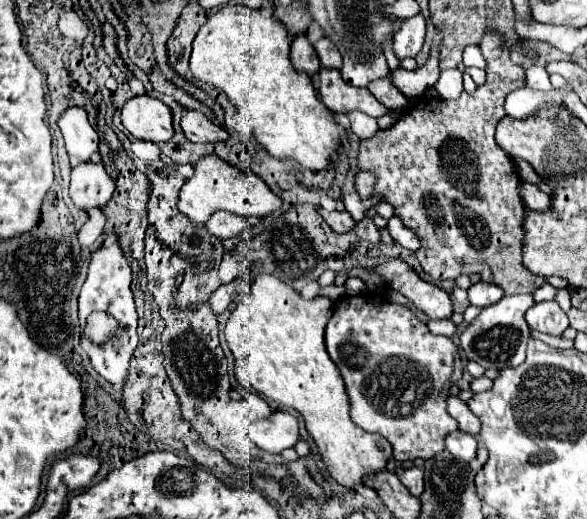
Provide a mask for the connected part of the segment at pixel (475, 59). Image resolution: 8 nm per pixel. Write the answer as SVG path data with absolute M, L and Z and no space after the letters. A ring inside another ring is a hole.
M467 46L463 50L463 64L469 68L469 66L477 66L477 68L485 68L485 60L479 52L477 46Z

